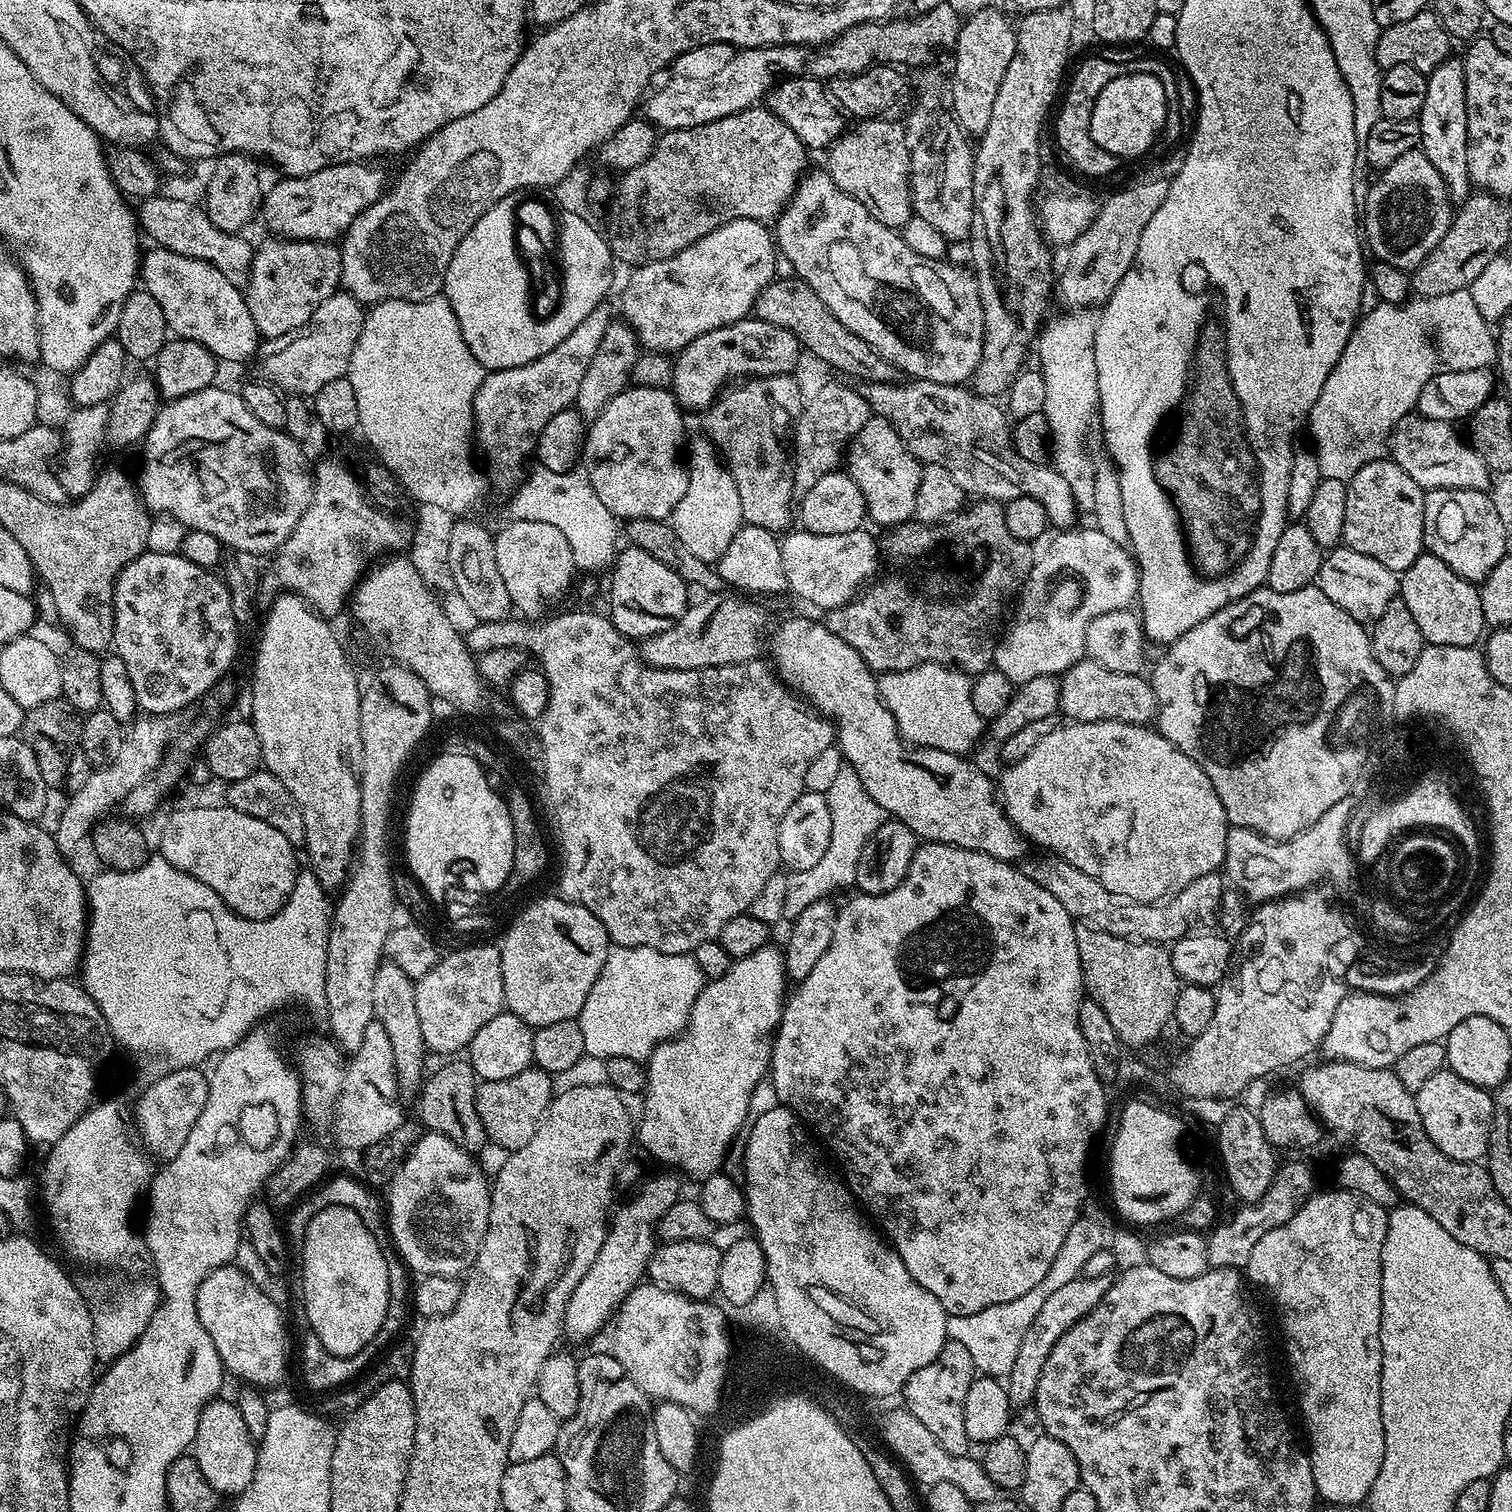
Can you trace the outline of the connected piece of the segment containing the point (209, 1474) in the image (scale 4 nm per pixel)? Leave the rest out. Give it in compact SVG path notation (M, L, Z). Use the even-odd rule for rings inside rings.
M224 1399L211 1400L202 1410L190 1455L198 1462L202 1478L206 1478L215 1492L219 1492L224 1498L235 1498L245 1492L254 1478L258 1444L253 1440L250 1430L246 1430L246 1422L242 1422L238 1406L231 1399Z

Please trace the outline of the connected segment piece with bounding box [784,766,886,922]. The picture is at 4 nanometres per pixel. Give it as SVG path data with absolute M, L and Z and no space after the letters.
M845 766L838 770L838 775L830 790L826 793L828 805L832 813L830 814L830 846L822 859L811 868L801 872L788 872L786 882L786 910L784 920L791 922L806 910L806 906L814 906L814 902L827 900L839 888L852 888L856 883L858 874L858 858L862 858L862 850L866 850L866 842L882 826L886 819L886 814L870 794L866 794L866 786L858 782L858 774L854 770Z

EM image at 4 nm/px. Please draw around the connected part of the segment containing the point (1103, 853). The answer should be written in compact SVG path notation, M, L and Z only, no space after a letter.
M1113 720L1085 724L1068 722L1065 725L1065 728L1064 725L1057 726L1053 732L1046 734L1046 738L1042 738L1042 742L1038 742L1038 746L1030 750L1030 754L1026 754L1020 760L1011 761L1005 767L1008 769L1001 774L1000 780L998 776L998 799L1004 806L1004 813L1008 816L1009 822L1020 831L1025 841L1032 843L1033 840L1038 847L1048 851L1045 853L1082 870L1082 874L1090 874L1090 878L1102 882L1106 890L1114 890L1114 894L1123 894L1125 898L1134 898L1138 902L1147 904L1167 901L1186 886L1190 886L1190 882L1217 871L1223 865L1226 854L1226 834L1230 827L1226 810L1222 806L1222 798L1218 798L1218 790L1214 790L1210 778L1206 778L1202 766L1198 766L1194 758L1186 758L1182 750L1175 748L1159 730L1152 726Z

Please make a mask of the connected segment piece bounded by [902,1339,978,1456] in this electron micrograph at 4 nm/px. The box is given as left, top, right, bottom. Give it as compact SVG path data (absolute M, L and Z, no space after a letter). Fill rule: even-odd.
M947 1339L942 1350L938 1350L938 1358L934 1358L930 1366L922 1366L922 1370L914 1370L904 1384L903 1407L914 1414L934 1438L938 1438L942 1450L950 1450L955 1456L967 1456L970 1452L970 1442L966 1438L966 1393L970 1391L970 1382L977 1372L962 1343Z

